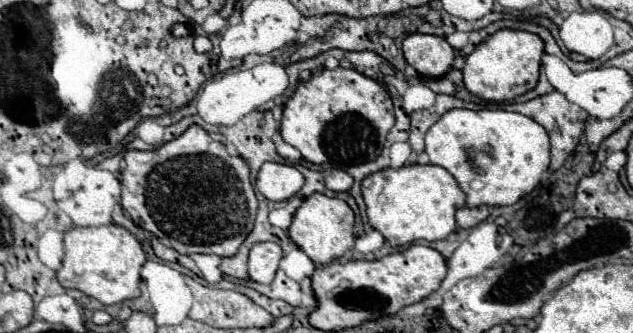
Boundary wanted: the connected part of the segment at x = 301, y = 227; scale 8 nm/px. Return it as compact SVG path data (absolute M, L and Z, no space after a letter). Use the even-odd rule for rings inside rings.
M313 193L307 199L303 199L301 207L295 211L293 223L289 227L289 237L297 247L301 247L309 255L311 261L327 265L335 261L335 257L339 259L353 249L355 243L353 225L355 225L355 215L345 201L337 197L327 197L323 193Z

